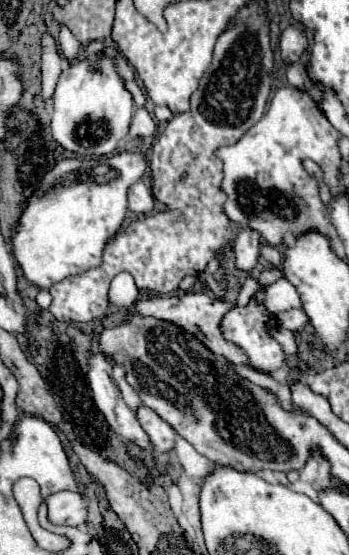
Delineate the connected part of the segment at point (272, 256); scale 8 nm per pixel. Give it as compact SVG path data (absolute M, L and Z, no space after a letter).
M261 244L261 258L265 262L269 262L271 266L275 266L275 268L279 268L281 262L283 262L281 252L277 248L273 248L273 246L267 246L267 244Z

